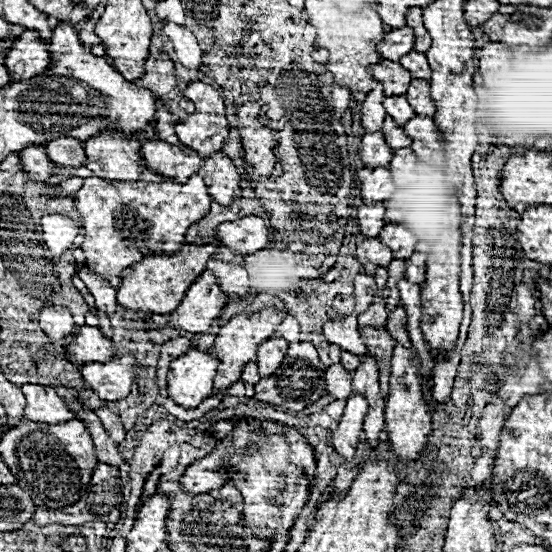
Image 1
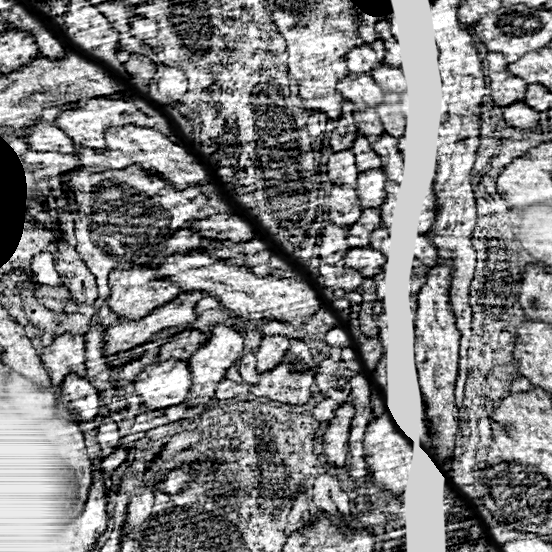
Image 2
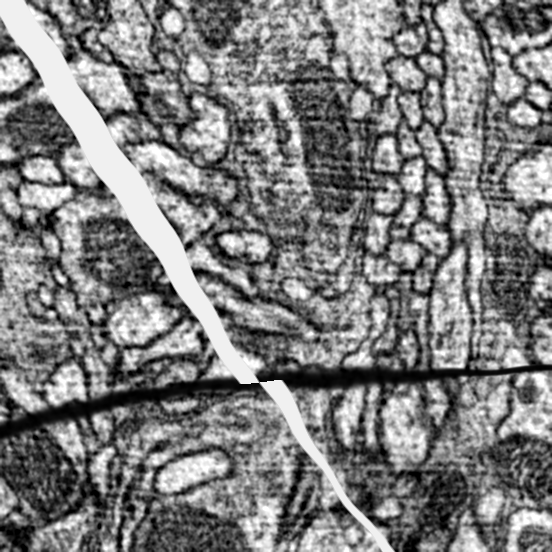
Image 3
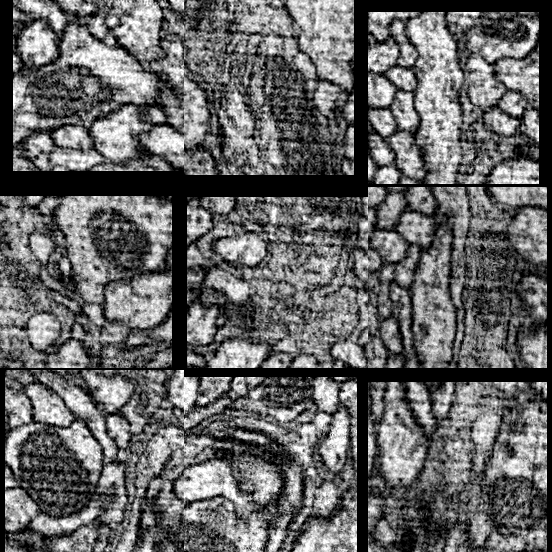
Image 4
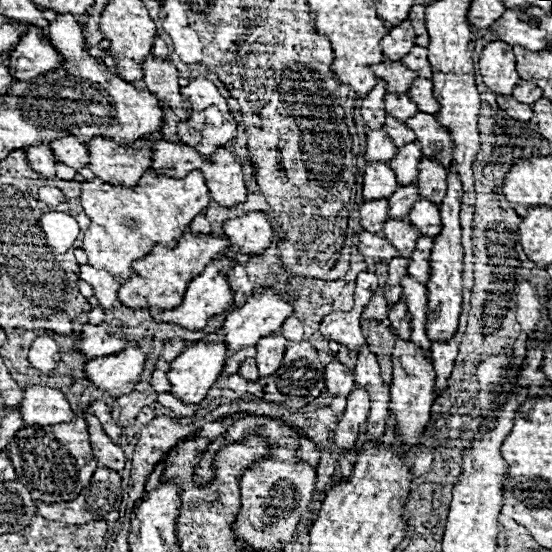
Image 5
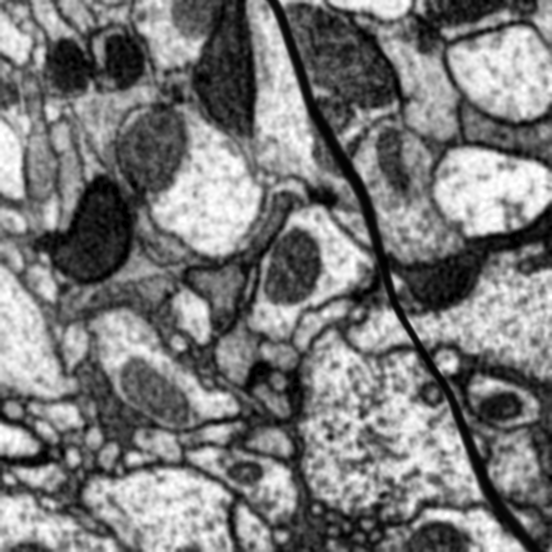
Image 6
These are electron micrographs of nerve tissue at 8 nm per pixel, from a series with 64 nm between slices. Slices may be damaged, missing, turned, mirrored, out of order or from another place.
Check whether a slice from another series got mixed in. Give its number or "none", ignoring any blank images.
6

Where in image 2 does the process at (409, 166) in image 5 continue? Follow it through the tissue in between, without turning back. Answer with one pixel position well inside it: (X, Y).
(371, 186)

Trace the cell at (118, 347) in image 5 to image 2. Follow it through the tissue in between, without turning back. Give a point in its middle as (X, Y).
(67, 354)

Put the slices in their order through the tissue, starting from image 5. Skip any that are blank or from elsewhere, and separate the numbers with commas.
5, 1, 4, 3, 2

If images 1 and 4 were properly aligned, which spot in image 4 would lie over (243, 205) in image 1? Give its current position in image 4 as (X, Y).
(245, 218)

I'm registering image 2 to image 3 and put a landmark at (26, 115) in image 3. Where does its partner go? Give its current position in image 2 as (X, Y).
(34, 87)

